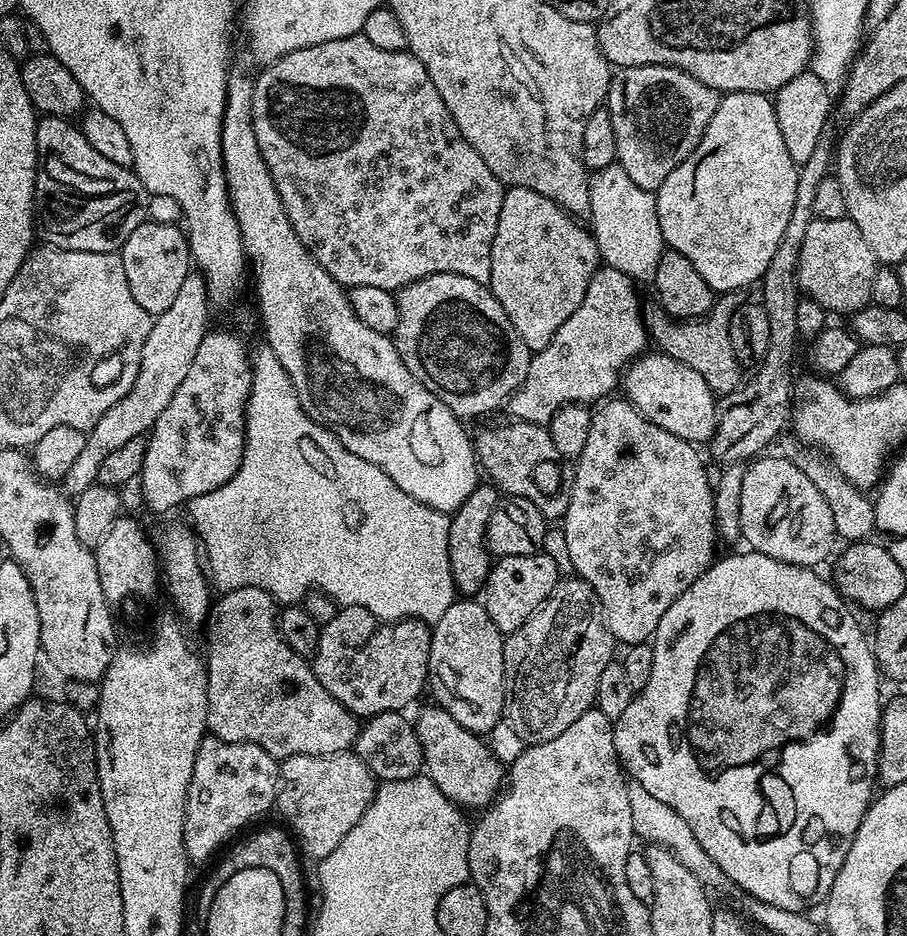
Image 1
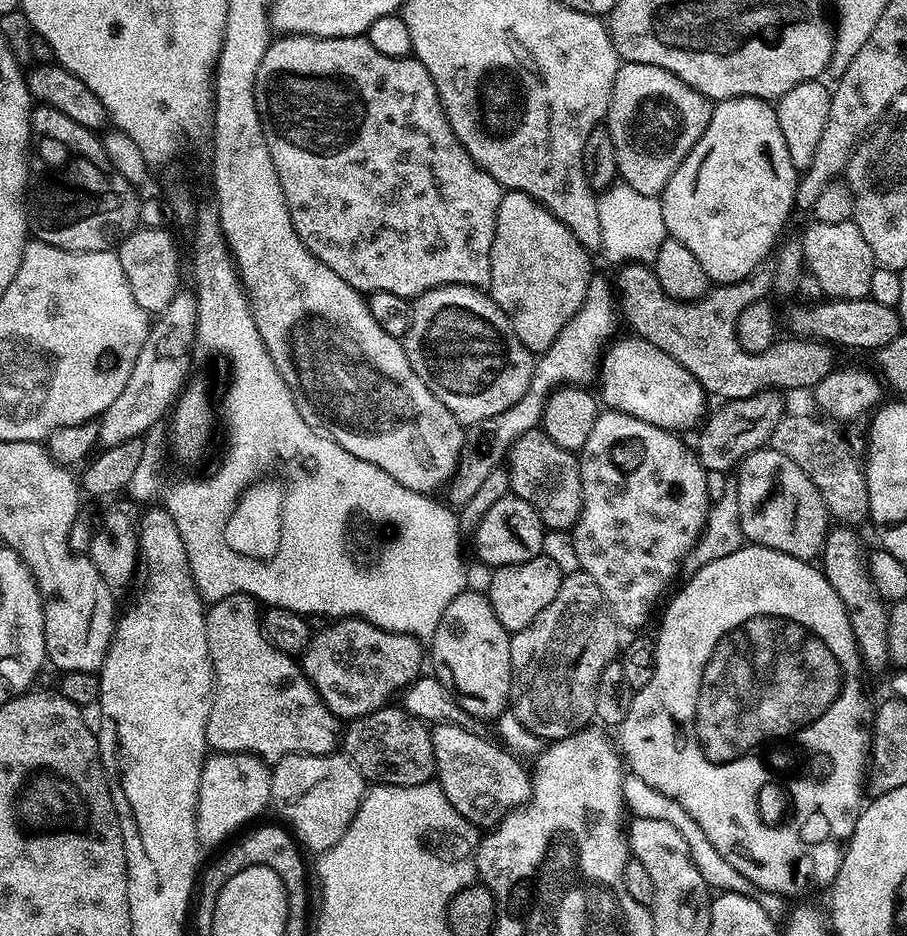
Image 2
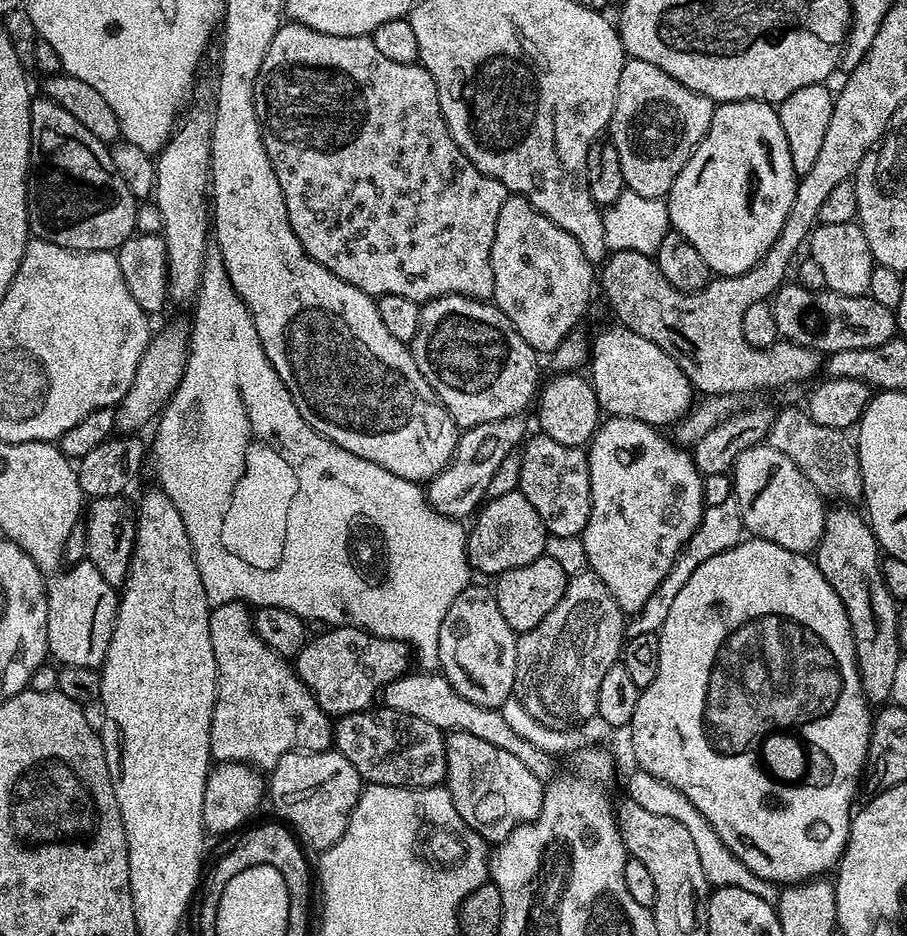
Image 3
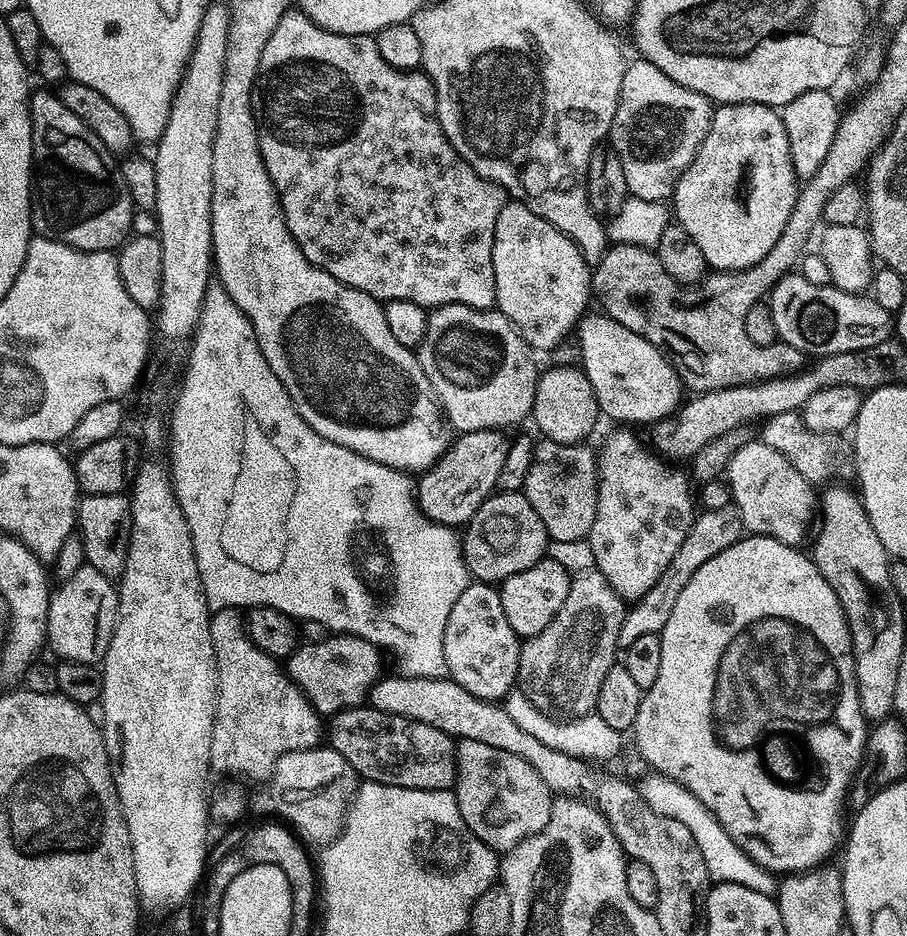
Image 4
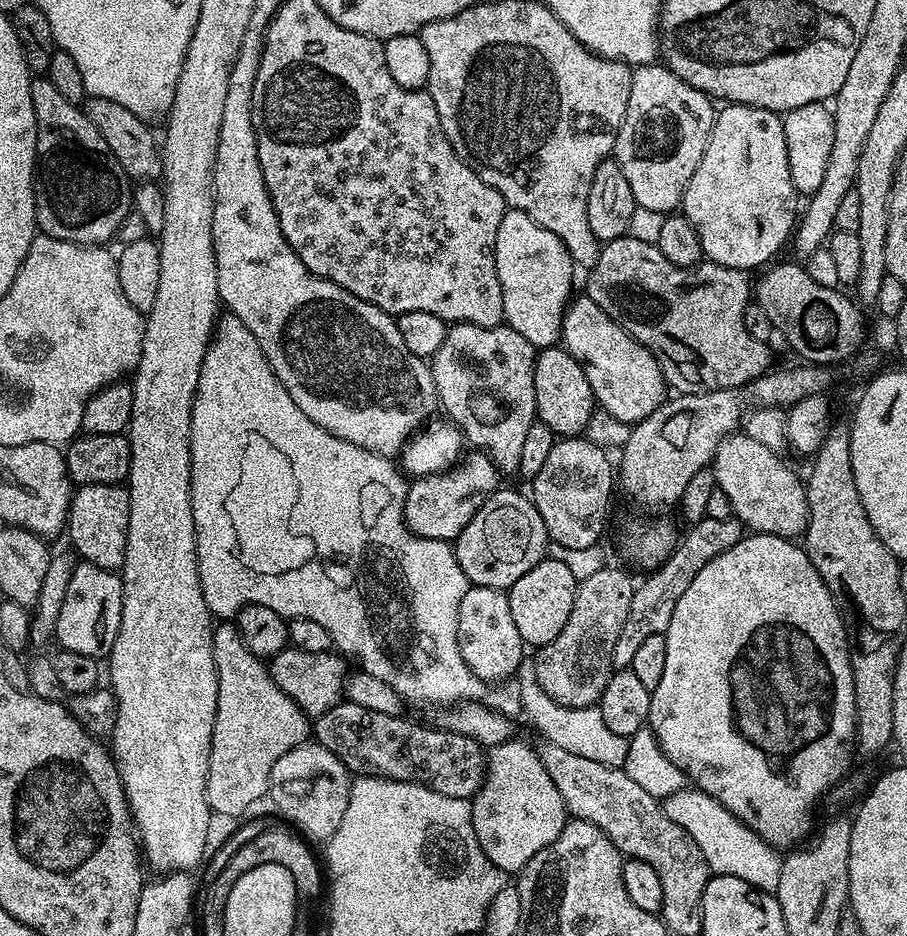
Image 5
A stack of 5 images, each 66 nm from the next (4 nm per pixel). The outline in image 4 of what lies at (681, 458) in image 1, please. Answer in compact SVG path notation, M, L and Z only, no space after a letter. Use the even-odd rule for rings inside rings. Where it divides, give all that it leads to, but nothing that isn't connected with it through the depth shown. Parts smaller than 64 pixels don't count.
M624 430L628 432L616 432L604 444L604 449L599 449L598 463L600 465L600 490L598 492L598 514L594 518L594 526L590 530L586 544L592 547L592 556L596 559L594 564L595 571L600 572L610 582L613 589L618 593L625 602L635 602L642 598L642 594L646 594L646 590L650 590L650 586L654 586L654 582L658 582L658 578L662 578L662 570L666 570L666 566L670 566L670 558L674 558L674 554L678 554L678 546L682 546L682 541L686 539L686 534L690 530L694 519L694 511L692 512L692 500L694 504L694 488L690 483L689 477L678 472L670 474L666 469L667 465L658 459L655 455L649 456L640 445L638 437L632 433L632 430Z

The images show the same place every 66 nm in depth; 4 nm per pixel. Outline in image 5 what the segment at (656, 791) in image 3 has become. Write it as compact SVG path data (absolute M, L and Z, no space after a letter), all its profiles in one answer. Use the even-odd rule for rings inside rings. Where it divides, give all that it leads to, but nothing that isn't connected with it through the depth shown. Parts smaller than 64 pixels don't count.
M685 786L663 797L662 807L670 822L682 826L682 830L698 842L698 850L702 850L702 858L706 858L709 873L742 878L742 882L750 882L750 886L763 892L775 893L778 874L782 874L781 853L746 827L738 817L730 814L730 810L726 810L726 806L722 806L713 796L694 786Z

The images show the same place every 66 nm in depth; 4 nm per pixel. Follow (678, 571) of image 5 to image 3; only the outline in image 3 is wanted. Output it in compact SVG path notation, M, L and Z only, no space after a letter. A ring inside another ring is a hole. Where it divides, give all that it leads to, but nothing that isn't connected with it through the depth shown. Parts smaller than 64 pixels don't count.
M730 495L726 502L719 503L718 506L705 507L700 525L688 539L688 544L678 554L674 566L670 566L670 574L666 574L666 578L662 580L658 590L654 590L654 594L646 600L646 606L642 606L642 610L627 621L627 635L637 636L647 632L659 633L661 626L670 615L670 606L674 606L674 598L678 598L678 590L682 590L682 586L686 586L686 582L690 582L694 570L698 570L698 566L702 566L702 562L714 558L714 554L722 554L726 550L738 546L745 536L744 520L740 516L740 507L735 495Z

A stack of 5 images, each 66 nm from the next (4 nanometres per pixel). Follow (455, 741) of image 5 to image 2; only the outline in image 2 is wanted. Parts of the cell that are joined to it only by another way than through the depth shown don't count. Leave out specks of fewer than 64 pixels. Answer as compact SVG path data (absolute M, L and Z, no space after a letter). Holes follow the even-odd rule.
M385 706L377 712L347 721L342 732L342 752L373 785L418 786L436 775L434 746L429 725L405 712L403 707Z

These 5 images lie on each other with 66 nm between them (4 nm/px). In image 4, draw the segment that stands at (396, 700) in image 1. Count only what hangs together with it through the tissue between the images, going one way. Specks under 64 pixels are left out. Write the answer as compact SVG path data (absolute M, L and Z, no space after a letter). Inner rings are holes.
M328 634L323 640L301 643L296 651L287 657L286 671L289 679L300 687L301 694L312 703L312 709L320 713L321 717L327 718L343 708L354 708L365 703L368 691L382 676L380 656L382 657L381 649L358 639L357 636Z

